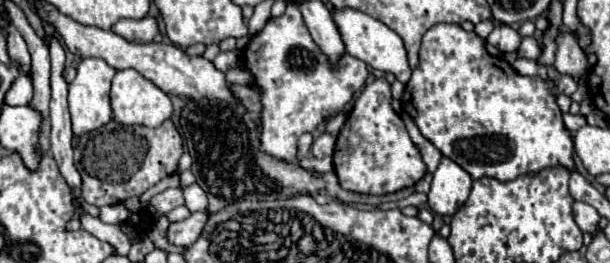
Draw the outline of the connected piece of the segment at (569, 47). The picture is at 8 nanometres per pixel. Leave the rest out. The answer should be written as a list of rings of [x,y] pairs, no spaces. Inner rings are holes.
[[[560,30],[556,36],[554,68],[560,74],[570,74],[572,78],[584,76],[590,68],[586,62],[586,52],[578,46],[578,40],[570,30]]]

